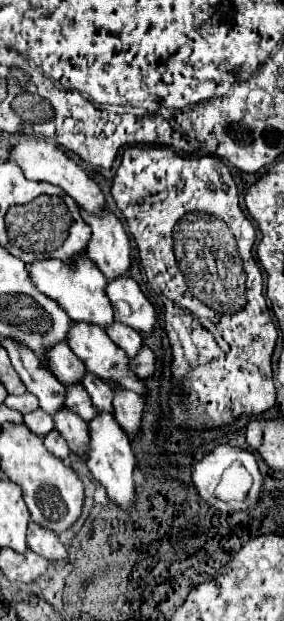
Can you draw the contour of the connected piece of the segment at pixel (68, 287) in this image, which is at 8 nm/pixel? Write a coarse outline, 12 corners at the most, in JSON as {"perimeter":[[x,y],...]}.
{"perimeter":[[87,256],[29,264],[71,320],[113,323],[107,278]]}

